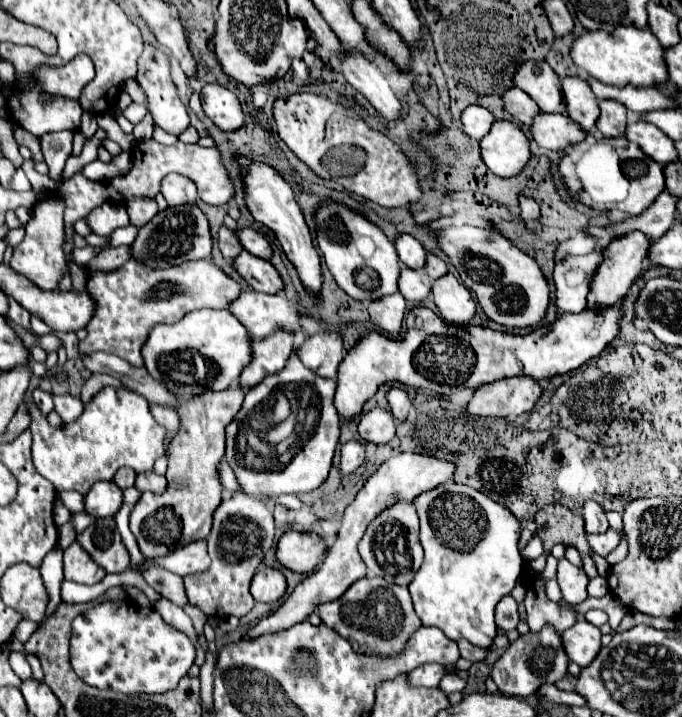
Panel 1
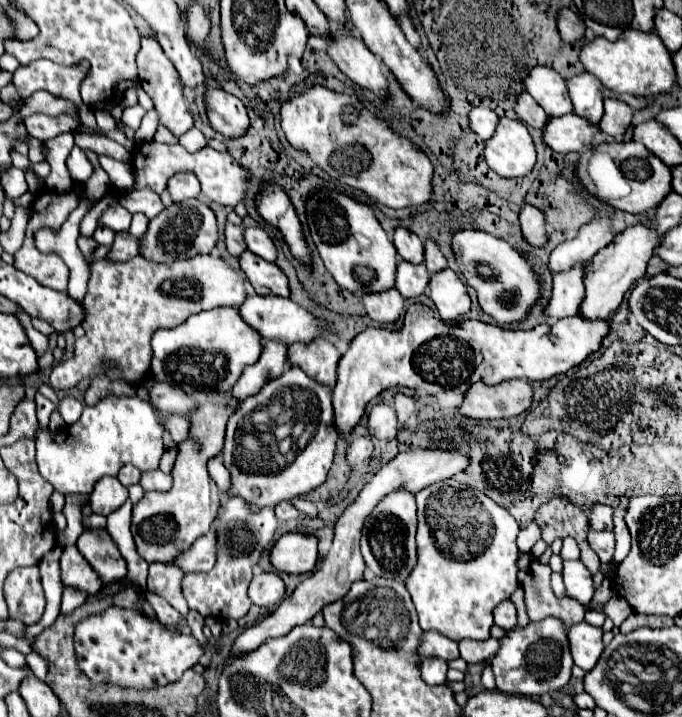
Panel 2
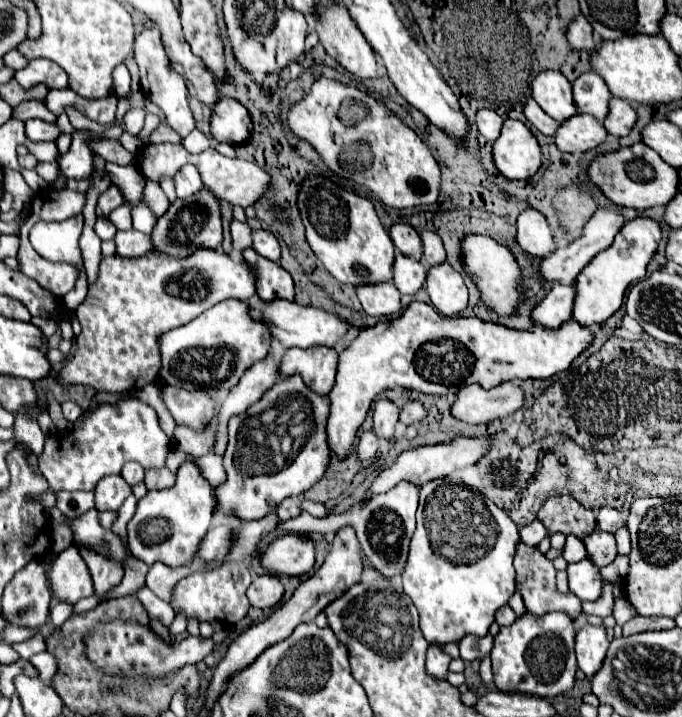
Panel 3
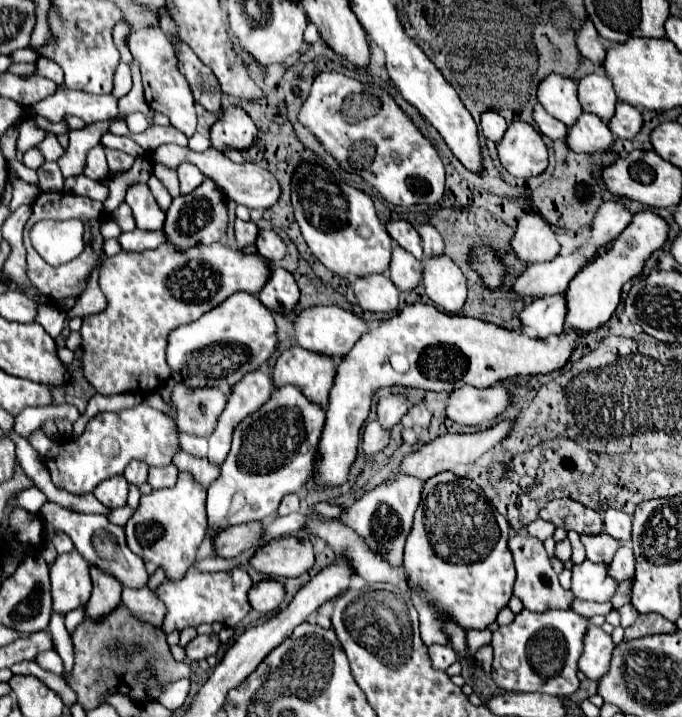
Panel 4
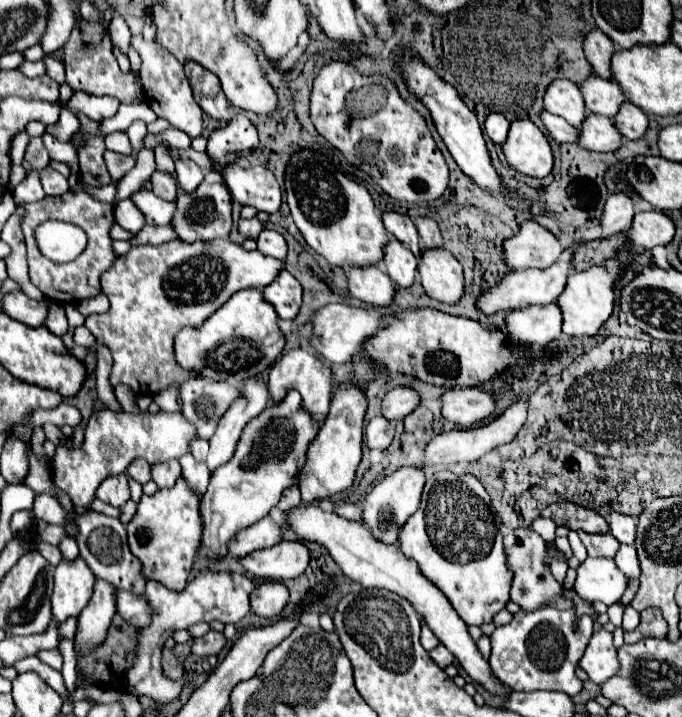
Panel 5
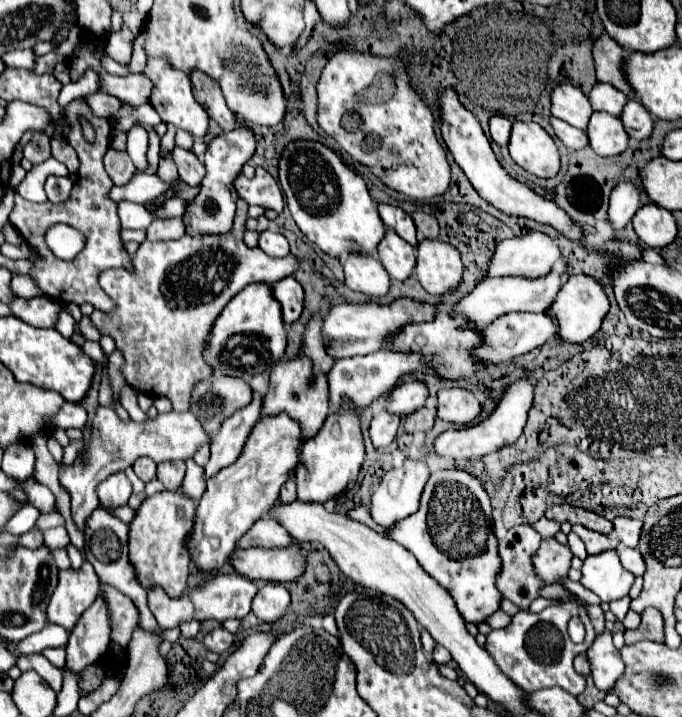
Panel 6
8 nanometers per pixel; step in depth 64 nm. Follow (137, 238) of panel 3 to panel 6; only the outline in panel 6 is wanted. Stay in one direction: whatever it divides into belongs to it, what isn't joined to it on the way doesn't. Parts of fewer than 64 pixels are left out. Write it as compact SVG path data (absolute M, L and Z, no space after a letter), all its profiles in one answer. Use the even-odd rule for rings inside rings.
M156 218L146 234L148 240L174 240L186 234L186 224L182 218Z

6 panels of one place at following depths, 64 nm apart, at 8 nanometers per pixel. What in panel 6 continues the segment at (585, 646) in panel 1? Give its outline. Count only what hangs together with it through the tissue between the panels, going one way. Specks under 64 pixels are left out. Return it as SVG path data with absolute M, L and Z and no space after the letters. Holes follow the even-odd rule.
M610 632L598 634L586 654L592 664L592 680L596 688L608 694L616 686L616 682L624 676L624 670L626 670L626 664L622 662L620 652L612 644Z

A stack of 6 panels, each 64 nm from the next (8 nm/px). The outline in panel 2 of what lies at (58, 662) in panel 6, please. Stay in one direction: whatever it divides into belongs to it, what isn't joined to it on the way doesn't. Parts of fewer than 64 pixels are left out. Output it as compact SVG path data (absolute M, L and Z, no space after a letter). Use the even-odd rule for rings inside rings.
M32 652L32 654L26 656L26 664L32 668L32 672L34 672L34 676L38 680L44 680L46 678L46 674L48 674L48 660L46 658L42 658L40 654Z

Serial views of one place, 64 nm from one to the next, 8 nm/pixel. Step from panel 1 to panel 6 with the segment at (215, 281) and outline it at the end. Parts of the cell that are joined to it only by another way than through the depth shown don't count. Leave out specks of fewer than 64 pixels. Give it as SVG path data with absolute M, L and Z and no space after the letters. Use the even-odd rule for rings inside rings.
M232 232L226 234L204 234L204 236L190 236L184 234L178 240L166 240L166 242L142 242L136 256L132 258L134 274L130 274L126 268L108 268L102 270L98 280L102 290L116 302L114 312L92 312L94 326L116 340L116 346L124 352L126 364L122 368L128 384L144 392L152 398L166 396L172 402L172 410L176 422L182 430L182 412L190 412L190 400L196 384L212 376L212 366L204 360L204 350L208 346L208 338L212 334L212 326L216 322L216 316L224 310L224 306L248 284L252 282L268 282L274 284L276 280L294 276L300 270L300 260L294 254L288 254L284 258L272 258L266 252L262 252L258 246L248 248L244 240L238 240L232 236Z

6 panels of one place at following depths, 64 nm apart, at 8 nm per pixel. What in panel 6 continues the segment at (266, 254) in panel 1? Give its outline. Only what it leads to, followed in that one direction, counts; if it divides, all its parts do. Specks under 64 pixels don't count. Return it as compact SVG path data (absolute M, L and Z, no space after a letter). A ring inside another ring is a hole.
M266 230L260 234L258 246L270 256L286 256L290 252L286 236L282 236L280 232L272 232L272 230Z

